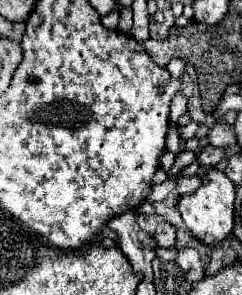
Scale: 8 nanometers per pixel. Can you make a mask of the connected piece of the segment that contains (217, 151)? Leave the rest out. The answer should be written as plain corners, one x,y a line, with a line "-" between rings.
208,145
208,147
198,155
198,161
202,163
202,167
214,167
214,165
218,165
218,163
224,159
224,155
226,155
226,149

